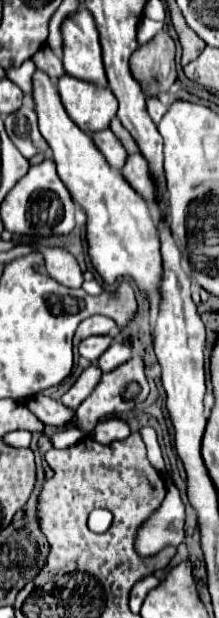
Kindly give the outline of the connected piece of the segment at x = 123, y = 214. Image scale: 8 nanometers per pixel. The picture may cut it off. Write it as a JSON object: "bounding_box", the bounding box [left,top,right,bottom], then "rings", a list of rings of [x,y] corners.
{"bounding_box":[34,70,162,302],"rings":[[[36,70],[34,74],[34,102],[40,124],[40,134],[52,148],[52,158],[58,166],[58,176],[70,190],[74,202],[86,212],[86,242],[88,256],[94,270],[106,284],[116,284],[118,280],[136,282],[140,294],[150,302],[158,300],[158,280],[162,280],[160,264],[160,240],[158,226],[150,214],[148,202],[126,184],[122,172],[112,170],[106,158],[86,132],[82,132],[66,114],[58,88],[48,78],[48,74]]]}

